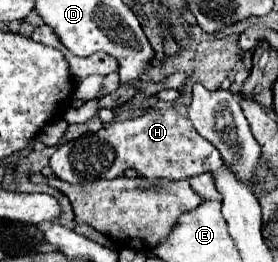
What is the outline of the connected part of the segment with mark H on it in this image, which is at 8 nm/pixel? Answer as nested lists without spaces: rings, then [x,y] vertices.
[[[168,104],[164,110],[146,112],[126,122],[114,122],[96,134],[84,134],[58,146],[50,158],[52,172],[60,180],[74,184],[96,182],[100,178],[110,180],[122,176],[126,170],[136,170],[146,178],[188,180],[204,172],[216,172],[222,164],[216,146],[206,142],[206,138],[186,122],[184,104]]]

